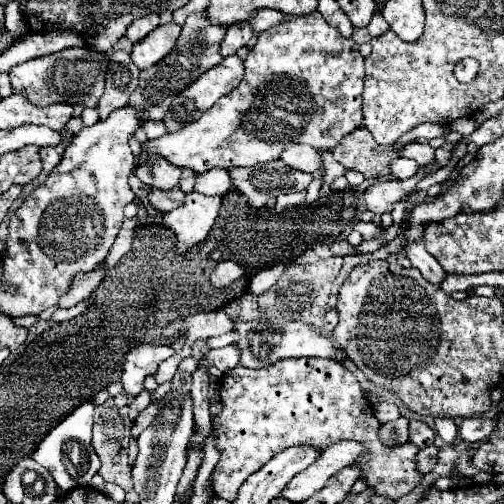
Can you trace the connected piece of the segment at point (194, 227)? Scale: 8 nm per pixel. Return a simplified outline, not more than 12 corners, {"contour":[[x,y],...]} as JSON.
{"contour":[[190,192],[164,213],[177,238],[176,254],[204,242],[220,196]]}

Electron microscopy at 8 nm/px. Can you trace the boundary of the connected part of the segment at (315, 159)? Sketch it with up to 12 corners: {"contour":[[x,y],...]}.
{"contour":[[308,144],[282,150],[280,160],[296,170],[314,172],[322,166],[320,152]]}

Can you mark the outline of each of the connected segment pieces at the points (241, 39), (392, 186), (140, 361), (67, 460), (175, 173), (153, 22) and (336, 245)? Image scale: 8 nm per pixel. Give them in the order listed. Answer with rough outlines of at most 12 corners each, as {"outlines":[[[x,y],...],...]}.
{"outlines":[[[248,22],[230,26],[220,54],[232,56],[252,40]],[[436,162],[406,180],[380,180],[364,194],[374,214],[392,212],[394,204],[418,180],[436,172]],[[140,344],[126,356],[120,378],[132,398],[144,390],[174,348]],[[90,400],[38,444],[32,458],[62,490],[100,468]],[[150,156],[134,174],[142,184],[172,190],[182,168]],[[146,14],[130,24],[126,36],[140,42],[160,24],[160,14]],[[335,240],[329,245],[336,255],[357,255],[346,240]]]}

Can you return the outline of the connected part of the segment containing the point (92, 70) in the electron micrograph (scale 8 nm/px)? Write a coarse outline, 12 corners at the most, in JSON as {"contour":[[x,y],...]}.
{"contour":[[68,48],[8,72],[36,106],[96,108],[104,54]]}

